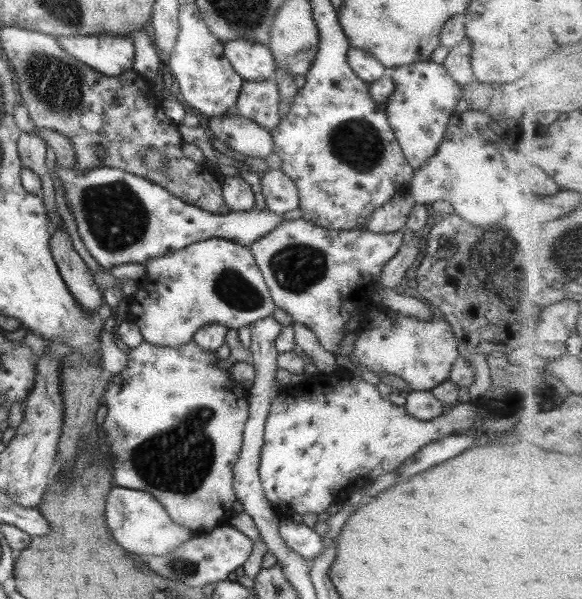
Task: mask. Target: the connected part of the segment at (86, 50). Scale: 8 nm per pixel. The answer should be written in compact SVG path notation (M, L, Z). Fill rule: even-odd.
M61 36L55 37L55 43L75 60L105 76L119 76L132 68L134 46L127 36Z

